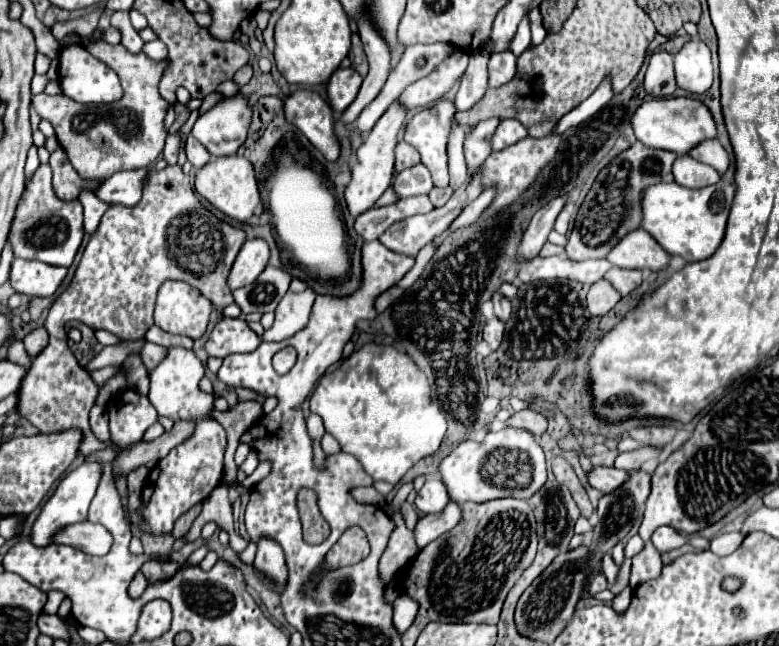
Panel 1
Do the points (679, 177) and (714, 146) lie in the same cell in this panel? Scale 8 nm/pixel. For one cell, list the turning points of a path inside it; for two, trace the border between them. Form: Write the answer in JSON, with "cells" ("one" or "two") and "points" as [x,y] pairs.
{"cells":"two","points":[[688,154],[692,159],[713,167],[721,176]]}

